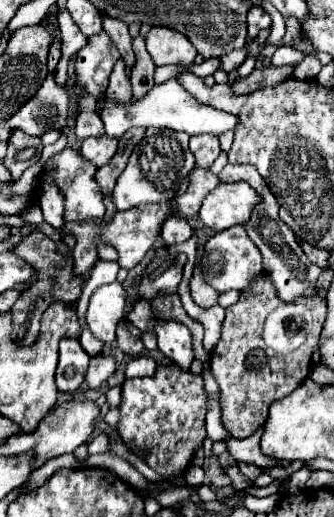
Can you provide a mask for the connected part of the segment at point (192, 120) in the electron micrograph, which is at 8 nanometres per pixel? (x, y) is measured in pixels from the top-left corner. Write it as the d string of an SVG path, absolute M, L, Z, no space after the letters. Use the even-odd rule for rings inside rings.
M169 79L161 85L153 85L149 93L141 99L129 99L125 103L111 101L105 93L99 97L101 101L101 121L105 123L105 133L109 137L121 137L131 127L167 127L173 131L185 131L189 135L201 135L201 133L213 133L221 135L229 129L235 129L237 117L219 111L215 107L199 103L177 79Z

